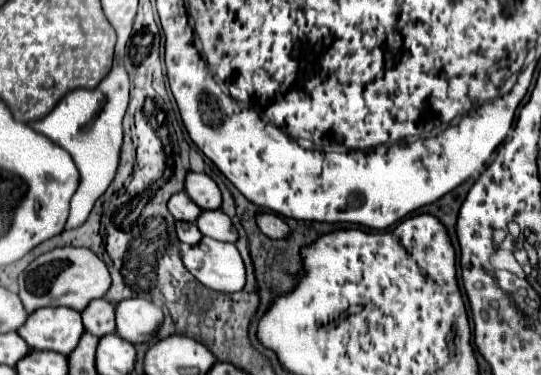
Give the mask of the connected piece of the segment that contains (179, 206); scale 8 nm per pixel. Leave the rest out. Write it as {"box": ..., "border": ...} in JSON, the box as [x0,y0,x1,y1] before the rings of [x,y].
{"box":[168,192,202,222],"border":[[[186,192],[174,194],[168,202],[168,208],[176,220],[184,220],[184,222],[196,222],[198,216],[202,214],[202,210],[188,198]]]}

